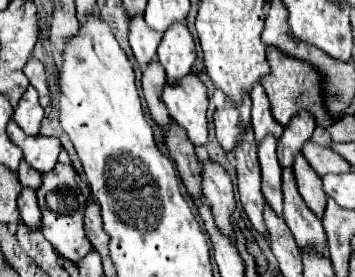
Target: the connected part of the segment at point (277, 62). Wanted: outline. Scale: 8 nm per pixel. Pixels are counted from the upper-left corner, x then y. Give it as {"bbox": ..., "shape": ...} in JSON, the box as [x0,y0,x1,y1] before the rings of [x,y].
{"bbox":[261,48,333,128],"shape":[[[267,48],[267,60],[271,64],[271,74],[261,80],[267,98],[271,102],[271,114],[281,124],[287,126],[289,120],[299,114],[301,108],[305,108],[317,122],[317,126],[327,128],[333,124],[329,116],[325,116],[325,110],[321,108],[321,88],[317,88],[317,72],[309,68],[309,64],[301,64],[299,60],[289,60],[289,56],[281,56],[279,52],[273,52],[273,48]]]}

